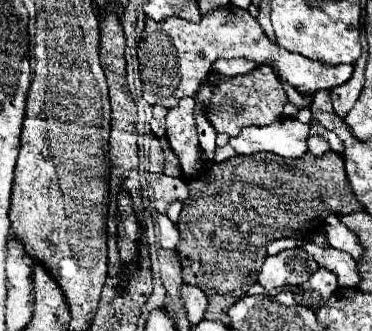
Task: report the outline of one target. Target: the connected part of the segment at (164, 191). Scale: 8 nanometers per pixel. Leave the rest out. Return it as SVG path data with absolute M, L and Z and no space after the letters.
M150 173L148 185L154 189L154 207L160 213L166 213L166 207L172 201L184 201L188 197L188 187L182 179L168 177L164 173Z

